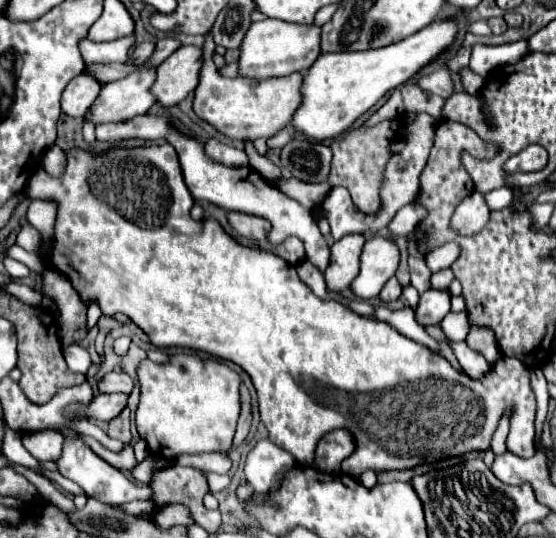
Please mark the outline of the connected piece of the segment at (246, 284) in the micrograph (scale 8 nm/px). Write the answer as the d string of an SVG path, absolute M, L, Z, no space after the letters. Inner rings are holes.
M165 144L161 148L113 148L107 150L105 154L91 154L89 150L83 148L73 148L69 152L65 152L67 156L67 166L65 172L57 178L53 178L51 174L47 174L43 168L39 168L33 178L27 182L27 196L29 198L41 198L41 200L57 200L59 208L57 208L57 222L55 222L55 236L53 236L53 244L51 250L47 252L47 266L55 268L57 272L61 272L71 286L77 290L77 294L81 296L81 302L85 306L91 306L93 302L101 308L103 316L115 316L115 314L125 314L129 320L133 320L151 340L153 346L157 348L169 348L169 346L183 346L183 348L193 348L193 350L201 350L207 352L211 356L223 358L223 360L231 360L235 364L239 364L253 380L255 390L257 390L257 398L259 398L259 412L261 412L261 422L265 424L265 428L269 430L269 438L285 448L287 452L291 452L295 456L295 460L301 466L313 466L313 458L315 458L315 448L317 442L321 440L321 436L325 436L331 430L337 428L347 428L353 432L355 436L355 444L357 444L357 456L359 456L359 464L351 464L349 460L345 460L345 470L351 468L351 472L355 474L363 474L365 470L405 470L405 468L413 468L419 464L427 464L433 460L441 460L447 456L457 456L457 454L465 454L471 450L487 450L491 444L491 436L497 428L497 422L503 414L505 408L513 406L513 418L511 418L511 430L507 436L507 450L521 456L521 458L530 458L535 454L535 416L537 412L537 404L535 395L532 391L529 377L529 370L525 368L525 364L517 358L499 358L499 362L491 368L491 372L481 378L481 380L473 380L465 374L459 374L443 356L431 352L429 348L401 336L391 324L387 322L379 322L367 316L359 316L353 310L337 304L337 302L323 302L319 300L311 288L307 284L301 284L297 270L293 266L289 266L283 258L277 258L261 248L249 248L239 244L233 236L229 236L221 224L213 218L195 222L191 218L191 208L195 204L193 196L189 194L185 182L183 182L183 174L181 174L181 166L177 160L177 152L171 144ZM457 382L461 382L465 394L457 392Z

